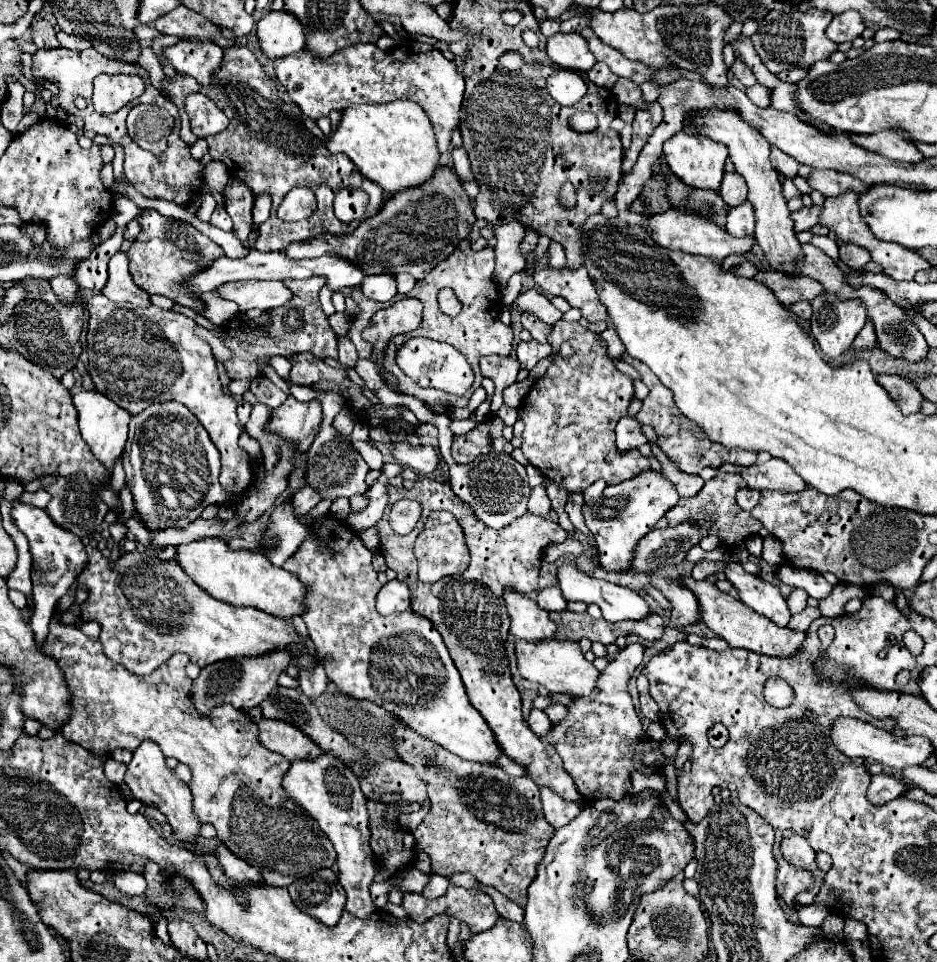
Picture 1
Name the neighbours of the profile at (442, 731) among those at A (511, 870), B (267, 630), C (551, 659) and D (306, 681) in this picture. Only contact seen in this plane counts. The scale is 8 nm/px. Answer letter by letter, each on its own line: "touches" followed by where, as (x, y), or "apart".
A: touches (443, 746)
B: touches (317, 656)
C: apart
D: touches (324, 671)

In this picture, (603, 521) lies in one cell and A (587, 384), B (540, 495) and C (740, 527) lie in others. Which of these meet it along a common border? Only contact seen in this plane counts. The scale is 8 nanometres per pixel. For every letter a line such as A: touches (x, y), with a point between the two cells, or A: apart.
A: touches (628, 478)
B: apart
C: touches (673, 507)

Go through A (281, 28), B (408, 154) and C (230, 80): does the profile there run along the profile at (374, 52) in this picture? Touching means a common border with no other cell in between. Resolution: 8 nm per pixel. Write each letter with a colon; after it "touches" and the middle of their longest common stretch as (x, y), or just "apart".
A: touches (288, 54)
B: touches (409, 100)
C: touches (297, 106)

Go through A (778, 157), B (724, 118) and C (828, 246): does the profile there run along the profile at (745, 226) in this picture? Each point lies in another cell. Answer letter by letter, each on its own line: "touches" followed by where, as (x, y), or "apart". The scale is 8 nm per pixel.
A: apart
B: touches (754, 215)
C: apart

